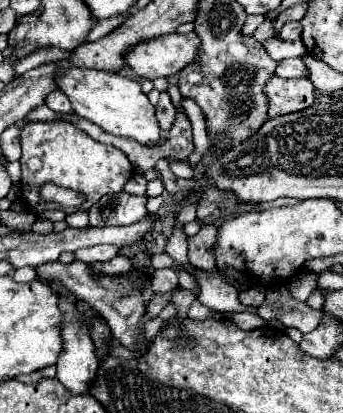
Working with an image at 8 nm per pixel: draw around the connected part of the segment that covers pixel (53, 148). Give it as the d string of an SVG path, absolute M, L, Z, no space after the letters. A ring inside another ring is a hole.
M67 121L25 123L25 127L21 129L21 147L23 147L23 157L19 159L23 167L21 187L25 201L33 213L41 213L45 209L57 207L39 197L39 187L47 181L53 181L59 187L81 191L85 195L85 203L79 209L87 211L95 201L99 201L109 191L119 193L133 175L133 165L127 161L123 151L119 151L113 145L103 145L91 139L87 133L75 129L75 125Z

